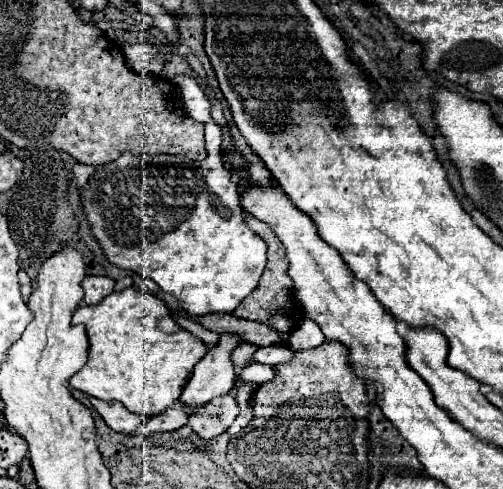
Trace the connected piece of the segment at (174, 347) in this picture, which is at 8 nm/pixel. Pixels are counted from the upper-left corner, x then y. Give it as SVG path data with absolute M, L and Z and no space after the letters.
M126 288L122 292L112 292L106 296L100 304L96 306L86 306L82 304L76 308L72 316L72 324L84 324L86 326L86 336L88 336L88 362L82 366L80 372L76 372L68 382L72 388L98 398L98 400L118 400L122 402L130 412L136 412L144 418L156 416L164 412L172 402L178 400L180 392L188 384L192 370L196 362L206 354L206 344L192 336L190 332L182 330L174 318L170 316L168 308L164 306L162 300L156 296L138 292L136 288Z

